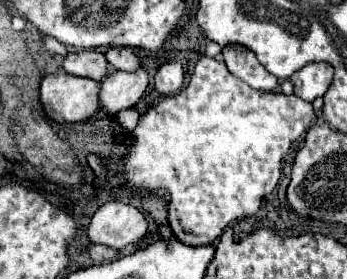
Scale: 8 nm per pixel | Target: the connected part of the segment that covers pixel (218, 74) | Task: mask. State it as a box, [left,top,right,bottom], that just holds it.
[119,55,313,247]

